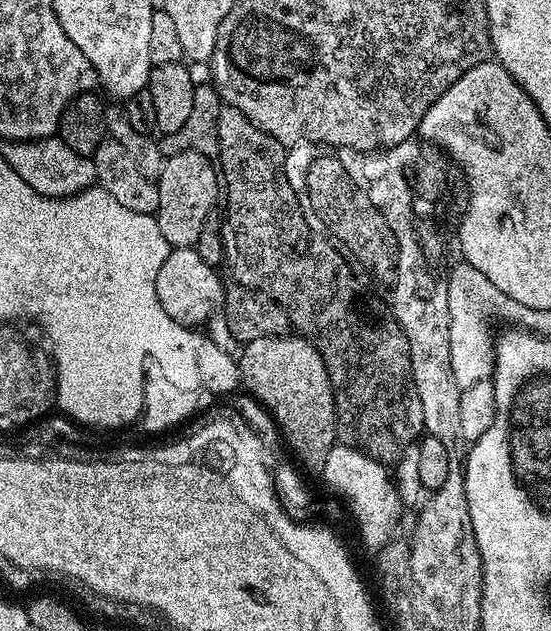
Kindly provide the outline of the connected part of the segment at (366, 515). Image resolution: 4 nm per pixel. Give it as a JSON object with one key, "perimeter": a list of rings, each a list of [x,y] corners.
{"perimeter":[[[336,444],[325,460],[325,468],[321,472],[333,489],[347,497],[351,505],[350,517],[356,522],[363,522],[363,534],[371,546],[379,546],[383,538],[393,538],[395,525],[399,522],[399,494],[387,475],[388,467],[377,459],[369,457],[352,446]]]}

